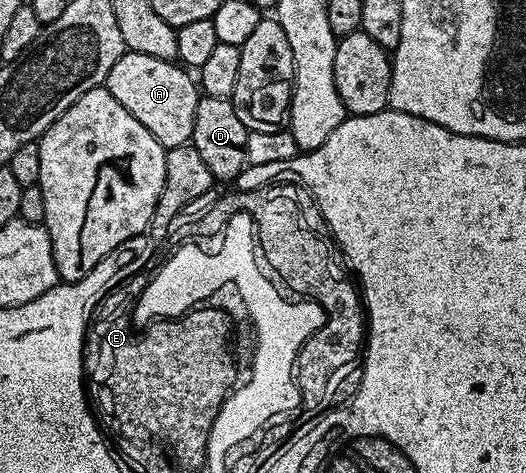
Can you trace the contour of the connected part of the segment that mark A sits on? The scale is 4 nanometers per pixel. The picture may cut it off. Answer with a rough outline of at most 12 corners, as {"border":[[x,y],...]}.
{"border":[[127,50],[104,87],[163,148],[191,143],[200,88]]}

